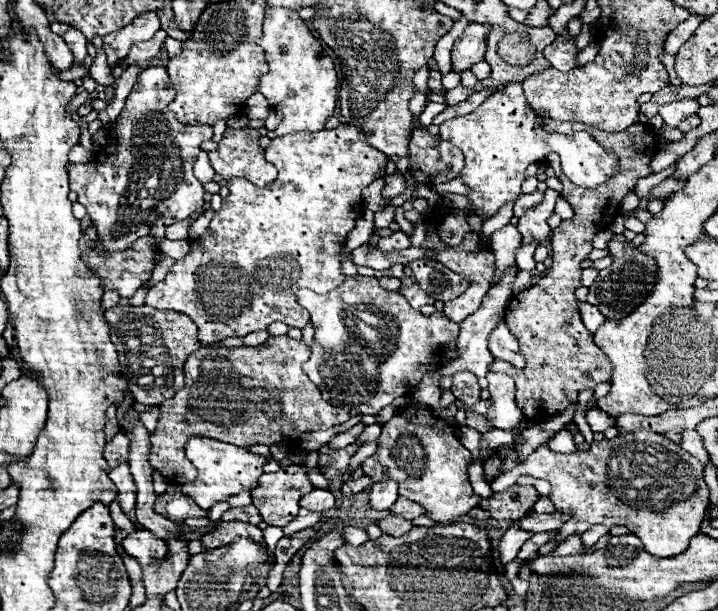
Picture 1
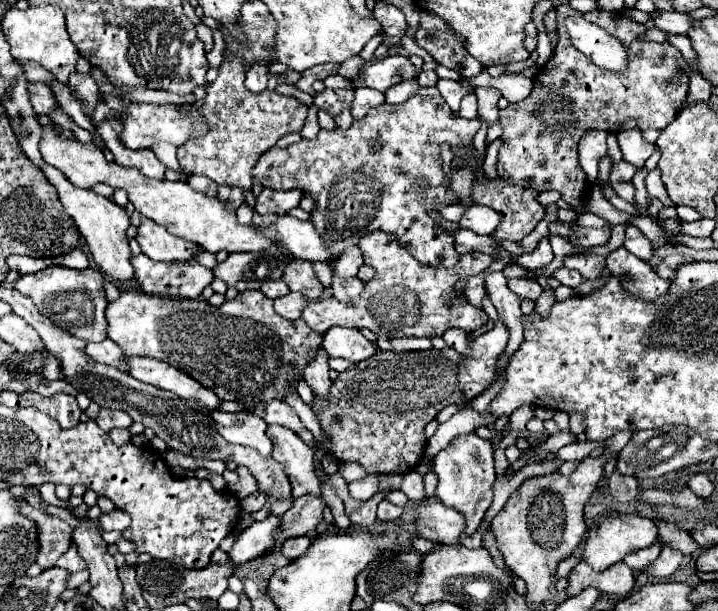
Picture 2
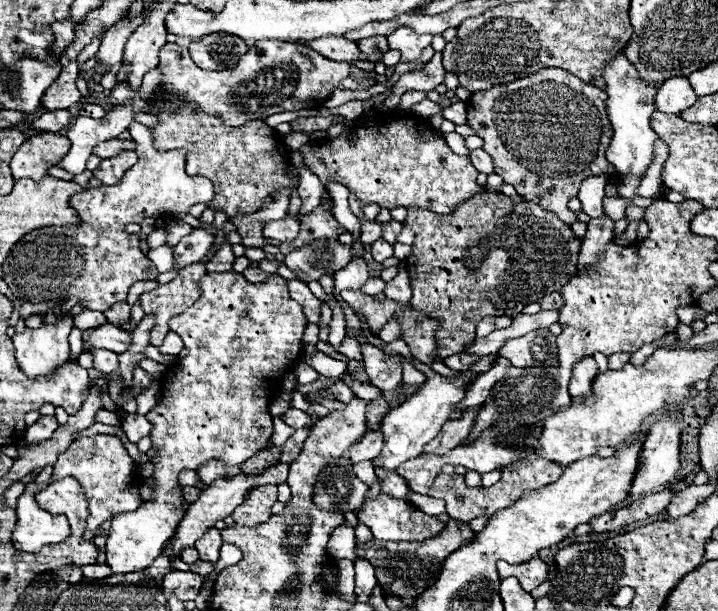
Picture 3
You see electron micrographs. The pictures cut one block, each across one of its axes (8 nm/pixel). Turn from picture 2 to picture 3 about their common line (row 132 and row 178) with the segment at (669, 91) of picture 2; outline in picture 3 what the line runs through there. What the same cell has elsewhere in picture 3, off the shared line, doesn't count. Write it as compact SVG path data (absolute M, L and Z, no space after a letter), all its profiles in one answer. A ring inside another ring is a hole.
M544 68L528 78L474 92L466 102L466 114L468 126L474 128L476 134L484 140L482 150L488 152L494 160L494 172L500 174L506 184L512 184L524 200L540 204L544 210L554 212L560 220L571 225L576 222L577 215L569 210L568 202L578 194L580 182L602 172L618 178L604 156L612 140L610 120L606 116L606 98L608 96L604 90L588 86L588 82L570 76L566 70Z

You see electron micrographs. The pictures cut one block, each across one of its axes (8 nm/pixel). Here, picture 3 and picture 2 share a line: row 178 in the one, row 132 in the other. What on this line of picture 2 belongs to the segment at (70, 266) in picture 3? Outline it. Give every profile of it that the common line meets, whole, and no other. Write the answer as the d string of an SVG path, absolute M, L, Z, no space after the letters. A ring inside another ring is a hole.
M128 104L128 114L122 120L124 130L120 132L120 142L126 148L148 148L158 140L170 142L174 146L182 146L192 138L198 138L204 134L204 118L198 110L178 110L182 104Z

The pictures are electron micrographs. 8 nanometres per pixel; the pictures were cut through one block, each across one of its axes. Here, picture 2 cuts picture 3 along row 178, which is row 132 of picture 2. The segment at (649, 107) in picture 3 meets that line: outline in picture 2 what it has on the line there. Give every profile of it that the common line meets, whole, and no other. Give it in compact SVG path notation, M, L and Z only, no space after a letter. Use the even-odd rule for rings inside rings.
M624 130L618 132L618 144L622 150L622 158L626 162L630 162L636 168L642 168L644 162L652 156L654 152L654 144L648 144L642 138L640 130Z

